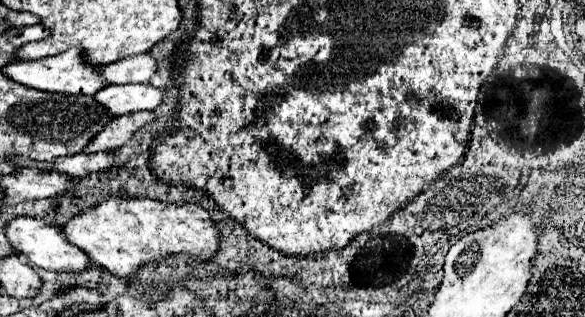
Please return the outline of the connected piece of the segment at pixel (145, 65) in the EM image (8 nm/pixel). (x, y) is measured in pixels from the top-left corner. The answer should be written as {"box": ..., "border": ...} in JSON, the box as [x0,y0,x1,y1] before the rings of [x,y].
{"box":[100,54,156,84],"border":[[[152,54],[132,56],[116,64],[100,66],[100,72],[110,84],[130,84],[130,82],[148,82],[156,74],[156,60]]]}

